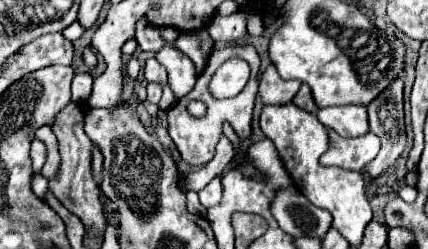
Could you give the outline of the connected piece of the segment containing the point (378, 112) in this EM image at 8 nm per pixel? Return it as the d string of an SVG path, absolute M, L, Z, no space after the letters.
M396 78L382 90L368 106L368 124L370 132L374 132L382 140L382 148L378 156L368 164L366 172L370 176L380 176L386 168L390 168L406 148L406 132L404 132L404 102L402 102L402 78Z

